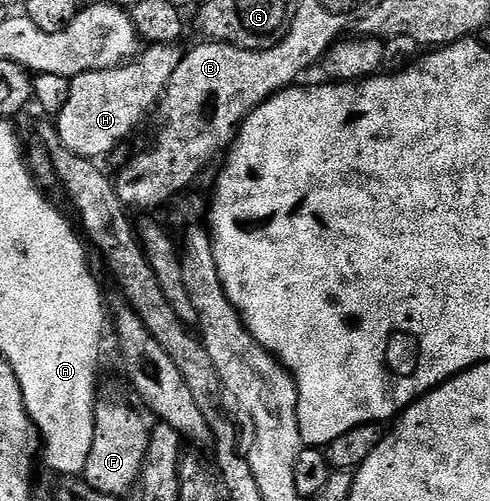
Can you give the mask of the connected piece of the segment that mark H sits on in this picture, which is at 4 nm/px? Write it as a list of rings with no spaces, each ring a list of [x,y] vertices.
[[[150,44],[140,55],[119,68],[95,70],[72,77],[67,102],[63,102],[63,110],[55,117],[55,127],[63,146],[67,146],[71,154],[79,154],[94,162],[100,161],[100,156],[115,151],[140,126],[141,119],[158,107],[166,86],[171,82],[171,76],[179,67],[183,55],[182,49],[179,49],[177,44]]]

